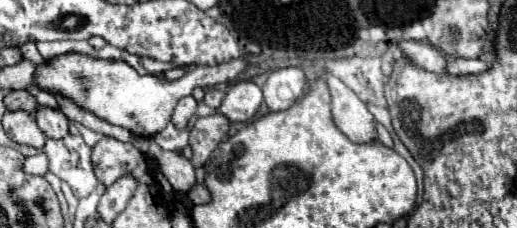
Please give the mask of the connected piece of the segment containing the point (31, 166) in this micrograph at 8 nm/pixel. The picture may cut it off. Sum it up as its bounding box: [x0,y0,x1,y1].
[23,155,47,175]

